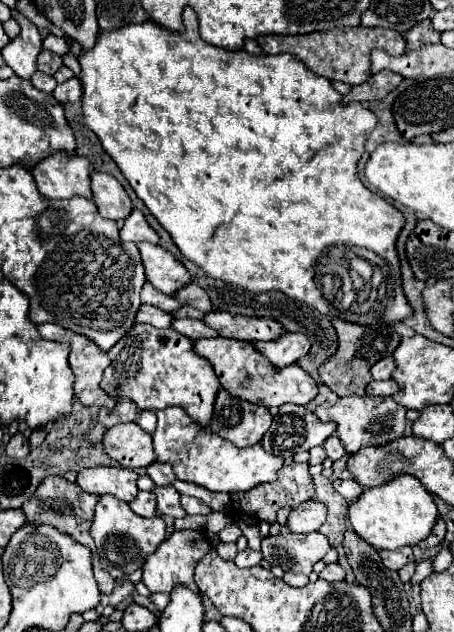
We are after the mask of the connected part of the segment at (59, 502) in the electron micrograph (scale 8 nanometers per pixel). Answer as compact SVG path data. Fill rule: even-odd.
M47 476L39 484L39 488L35 490L35 496L31 496L29 500L23 502L23 508L21 510L23 510L23 514L25 514L25 518L27 518L29 524L51 524L59 532L69 534L73 540L77 540L79 544L87 546L91 550L91 554L93 554L93 572L95 572L99 590L103 594L109 594L113 590L113 586L115 586L115 578L113 576L107 576L107 572L103 572L103 568L99 568L99 558L95 556L95 544L91 540L91 534L89 534L97 500L99 500L97 494L83 492L77 484L67 482L63 476Z

